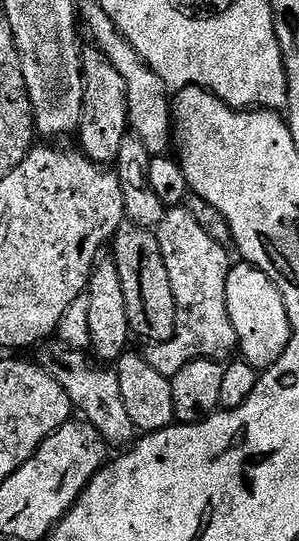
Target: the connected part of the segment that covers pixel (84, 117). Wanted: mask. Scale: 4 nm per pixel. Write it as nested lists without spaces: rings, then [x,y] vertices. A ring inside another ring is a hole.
[[[89,45],[82,50],[81,66],[84,73],[84,95],[77,132],[78,146],[87,159],[99,166],[109,167],[119,159],[120,144],[129,133],[128,85],[97,46]]]

